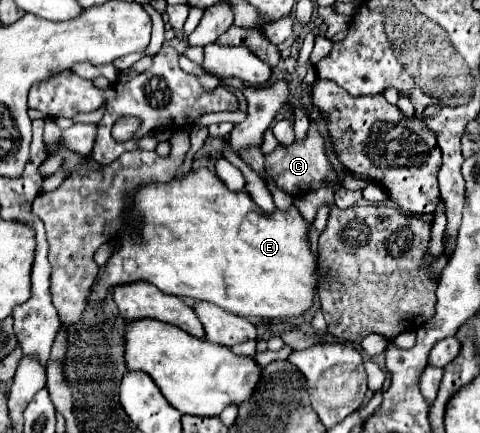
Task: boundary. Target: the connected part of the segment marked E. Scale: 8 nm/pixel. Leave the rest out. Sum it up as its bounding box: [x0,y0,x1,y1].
[99,168,321,318]

